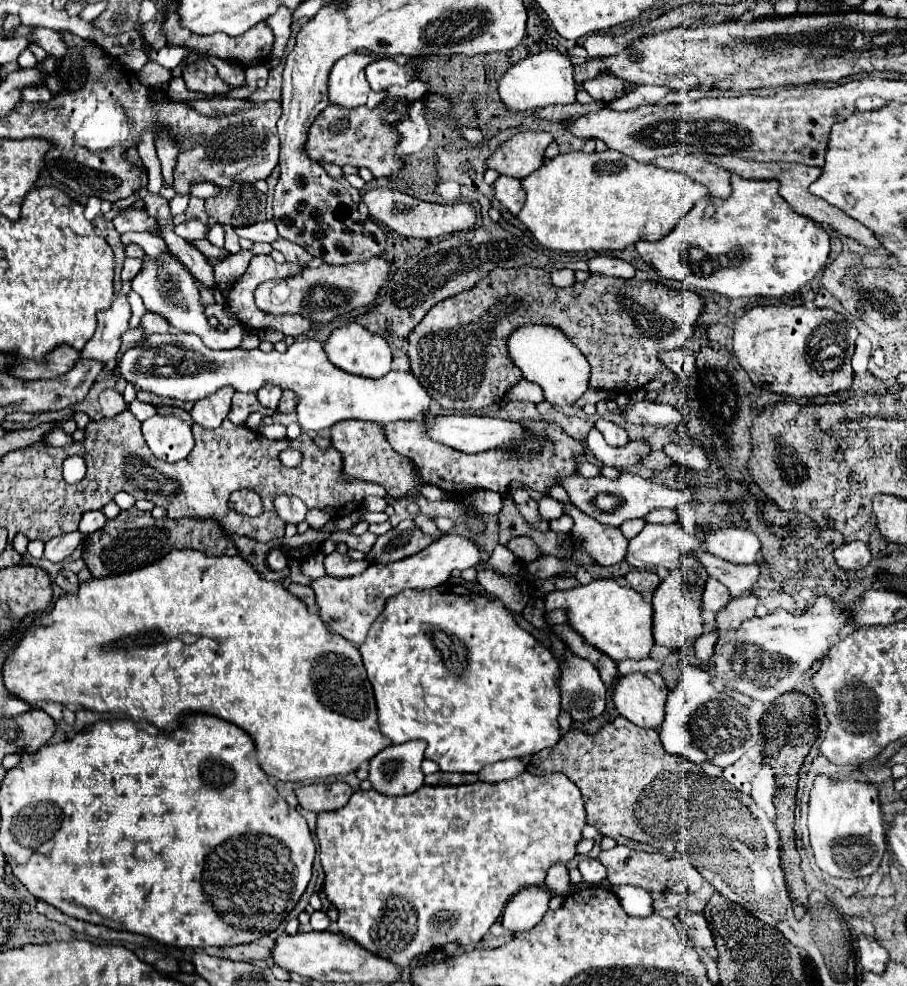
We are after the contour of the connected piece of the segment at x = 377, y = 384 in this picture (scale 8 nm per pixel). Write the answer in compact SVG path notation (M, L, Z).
M165 333L165 335L151 335L145 339L145 345L129 349L117 367L119 377L127 379L133 383L137 389L153 391L161 397L171 397L171 399L181 399L181 401L197 401L203 397L211 397L217 389L221 387L233 387L235 391L247 393L247 391L259 391L263 385L279 385L281 389L293 389L299 395L299 425L303 431L321 431L329 429L331 425L339 421L349 421L349 419L359 419L359 421L373 421L379 425L387 425L391 421L399 419L417 419L423 415L429 405L431 397L427 391L421 387L415 375L411 373L401 373L401 371L389 371L385 377L379 379L367 379L359 375L349 375L343 373L343 369L331 365L327 361L327 355L323 353L323 345L315 339L305 339L305 341L295 341L285 353L271 351L263 353L261 349L231 349L231 351L213 351L203 345L199 337L193 333Z

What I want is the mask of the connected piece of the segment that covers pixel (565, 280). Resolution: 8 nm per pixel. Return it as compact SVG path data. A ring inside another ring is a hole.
M561 269L561 271L553 271L551 279L553 279L553 285L567 287L569 283L575 283L575 273L571 269Z

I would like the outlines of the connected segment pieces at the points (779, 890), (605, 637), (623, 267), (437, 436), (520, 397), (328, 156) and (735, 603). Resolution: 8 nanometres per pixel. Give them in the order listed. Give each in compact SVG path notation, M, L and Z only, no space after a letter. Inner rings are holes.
M617 717L613 723L607 723L603 729L599 729L595 735L589 735L589 733L583 733L579 729L569 729L567 735L551 749L545 749L545 751L539 751L537 755L533 755L529 761L527 761L527 771L533 773L533 775L547 775L547 773L563 773L567 775L583 793L583 801L585 801L585 811L587 811L587 823L589 825L595 825L599 829L601 835L609 835L613 837L619 845L627 845L627 841L631 843L633 841L641 841L641 843L647 843L653 851L659 851L667 857L687 857L699 871L701 875L705 877L703 885L697 889L697 891L687 891L687 893L661 893L661 897L654 901L654 912L659 914L663 909L681 909L679 911L679 919L681 919L681 911L689 910L703 915L703 909L707 907L707 903L711 901L711 897L715 893L721 893L723 897L727 897L729 901L737 903L739 907L743 907L747 913L751 913L751 917L755 917L755 921L763 921L763 927L775 927L779 929L779 933L783 933L783 937L787 937L785 933L797 933L797 917L793 913L793 901L789 897L789 891L787 891L787 881L785 881L785 873L781 869L781 843L779 843L779 831L775 829L775 815L769 813L767 809L759 807L759 805L743 805L743 801L739 801L739 797L733 799L731 795L731 787L729 783L723 779L723 777L709 777L699 765L687 761L685 757L679 757L679 755L671 755L663 749L663 743L659 741L659 733L653 731L653 729L641 729L637 725L633 725L631 721L627 721L625 717Z
M599 579L569 591L551 591L545 595L545 609L567 609L569 623L579 631L587 643L609 655L613 661L645 659L649 657L653 639L653 609L651 603L635 589L619 585L615 579Z
M597 255L593 259L587 261L589 271L591 273L603 273L603 275L611 275L611 277L633 277L633 265L629 265L623 259L617 257L607 257L607 255Z
M429 411L421 417L421 421L427 427L427 435L441 445L453 447L463 453L479 453L493 447L501 447L503 443L511 443L521 437L529 437L527 431L521 429L515 421L503 421L503 419L489 419L489 417L477 417L477 415L431 415Z
M519 381L507 395L505 399L511 399L511 401L531 401L531 403L543 403L545 397L543 397L543 389L539 389L539 385L531 383L531 381Z
M329 105L319 117L315 117L307 145L303 147L303 153L307 157L313 157L317 163L335 163L339 167L353 165L353 167L367 167L375 177L385 177L397 173L403 163L401 157L395 155L393 147L397 145L397 131L391 129L387 123L381 121L381 107L375 107L369 111L367 107L359 109L341 109L337 105Z
M747 593L745 597L733 599L729 605L723 607L723 611L717 613L717 617L715 617L717 631L737 629L745 619L755 617L757 603L759 603L759 597L755 593Z

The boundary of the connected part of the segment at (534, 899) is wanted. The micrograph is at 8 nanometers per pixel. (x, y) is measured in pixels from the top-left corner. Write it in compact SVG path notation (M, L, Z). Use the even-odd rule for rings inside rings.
M533 887L519 891L505 907L501 925L513 933L521 933L533 929L543 915L547 913L547 903L551 893L545 887Z

